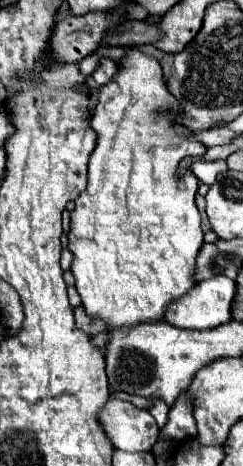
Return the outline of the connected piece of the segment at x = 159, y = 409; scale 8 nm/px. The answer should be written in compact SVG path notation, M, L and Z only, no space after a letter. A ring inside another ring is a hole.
M154 399L154 407L150 409L150 413L152 413L152 417L156 419L156 423L158 423L160 427L166 425L166 421L168 421L168 407L166 407L162 401Z

